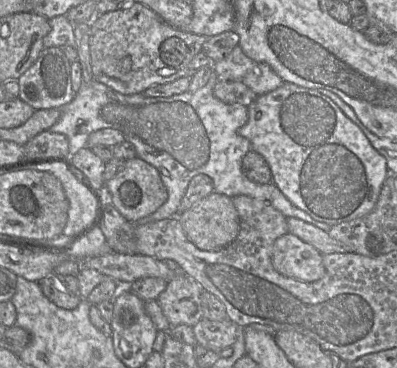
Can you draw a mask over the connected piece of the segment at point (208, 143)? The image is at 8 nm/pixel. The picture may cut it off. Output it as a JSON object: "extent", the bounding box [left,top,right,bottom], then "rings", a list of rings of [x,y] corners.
{"extent":[49,71,334,232],"rings":[[[213,71],[207,83],[195,92],[186,91],[170,97],[146,97],[142,93],[121,94],[97,80],[83,81],[74,99],[59,107],[62,108],[62,115],[49,131],[68,138],[69,155],[72,156],[87,146],[92,132],[104,128],[116,129],[135,146],[137,157],[157,168],[168,193],[167,200],[150,216],[135,222],[136,225],[176,217],[191,179],[205,174],[212,178],[215,193],[229,197],[248,195],[269,201],[284,216],[298,218],[328,232],[334,225],[317,221],[293,205],[273,182],[255,183],[244,175],[242,160],[251,150],[251,142],[239,135],[238,129],[248,121],[248,107],[227,104],[216,98],[213,91],[218,82]]]}

